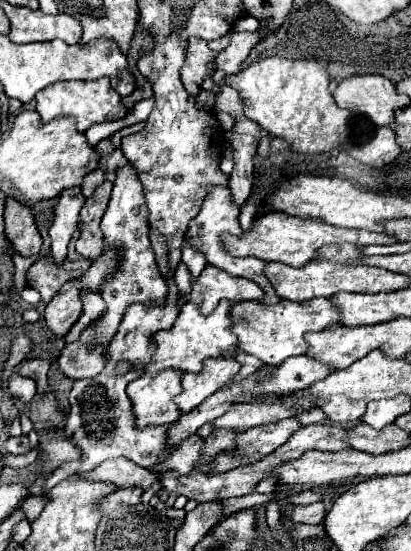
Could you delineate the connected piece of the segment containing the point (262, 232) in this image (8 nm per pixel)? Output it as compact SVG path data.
M265 213L253 221L253 229L249 233L243 233L241 237L225 235L225 249L233 253L235 257L259 257L263 261L277 261L291 267L303 267L311 259L317 257L317 251L323 245L333 243L355 243L355 245L391 245L393 239L385 233L371 233L371 231L359 231L359 229L341 229L335 225L325 225L325 221L313 221L309 217L291 217L285 213Z

